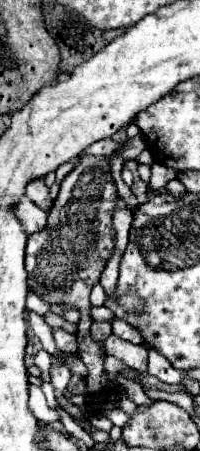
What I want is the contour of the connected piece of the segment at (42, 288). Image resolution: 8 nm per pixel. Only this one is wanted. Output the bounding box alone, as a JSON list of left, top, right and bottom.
[25,155,117,395]

